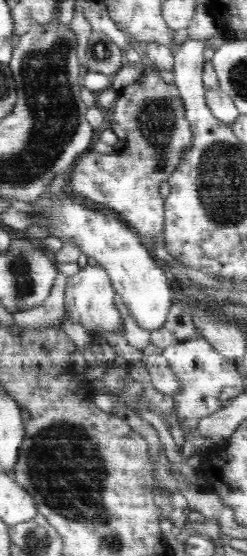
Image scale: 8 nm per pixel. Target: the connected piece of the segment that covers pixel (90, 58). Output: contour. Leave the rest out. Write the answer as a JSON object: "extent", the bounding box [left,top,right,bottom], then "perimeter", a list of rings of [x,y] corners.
{"extent":[85,31,123,76],"perimeter":[[[92,31],[85,48],[85,71],[98,71],[114,76],[122,68],[123,50],[100,31]]]}

